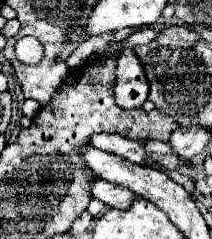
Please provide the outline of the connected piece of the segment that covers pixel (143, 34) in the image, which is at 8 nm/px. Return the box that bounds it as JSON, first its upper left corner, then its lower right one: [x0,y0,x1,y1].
[123,29,159,47]

